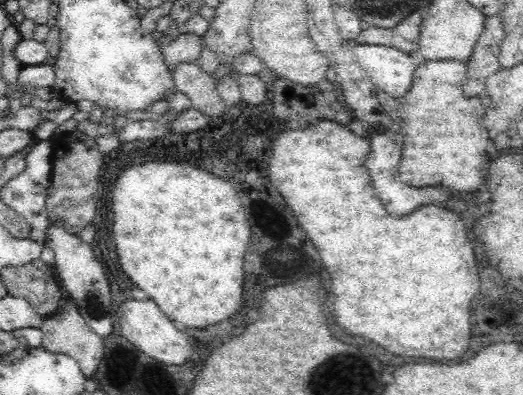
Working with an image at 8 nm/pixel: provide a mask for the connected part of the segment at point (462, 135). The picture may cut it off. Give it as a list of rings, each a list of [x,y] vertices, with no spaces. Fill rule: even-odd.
[[[425,60],[414,72],[412,87],[405,95],[403,102],[403,117],[400,121],[403,145],[398,165],[399,178],[406,185],[426,187],[440,185],[446,181],[446,187],[454,191],[474,191],[484,183],[484,161],[486,161],[486,143],[488,131],[478,123],[474,109],[462,93],[462,83],[467,72],[466,62],[458,60]]]

